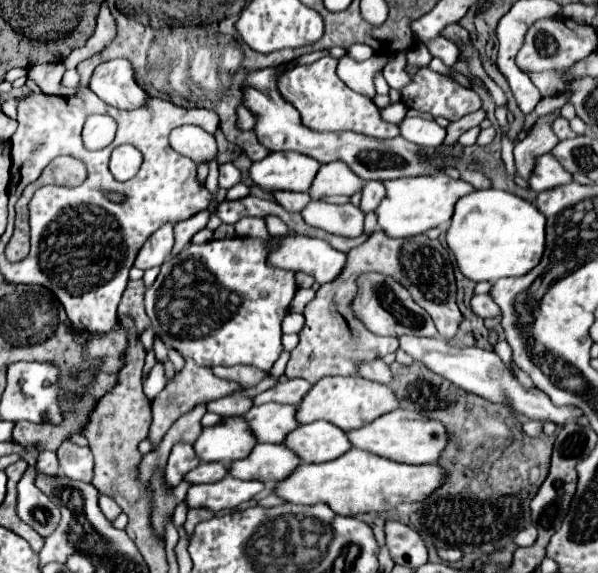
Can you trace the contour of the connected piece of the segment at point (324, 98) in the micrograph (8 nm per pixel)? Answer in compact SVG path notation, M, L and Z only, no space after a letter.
M322 57L310 65L298 65L292 71L286 71L278 79L278 91L290 105L294 105L300 115L302 123L314 131L356 131L368 137L378 139L392 139L400 135L400 129L392 123L382 121L378 107L372 99L352 91L344 81L336 75L338 59Z

